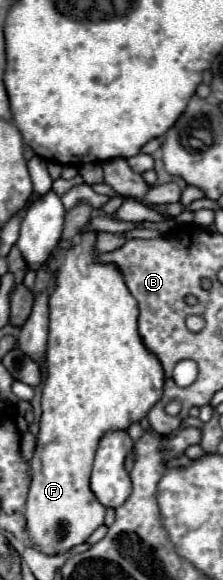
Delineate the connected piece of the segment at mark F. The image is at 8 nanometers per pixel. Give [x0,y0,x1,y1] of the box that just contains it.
[25,227,163,553]

